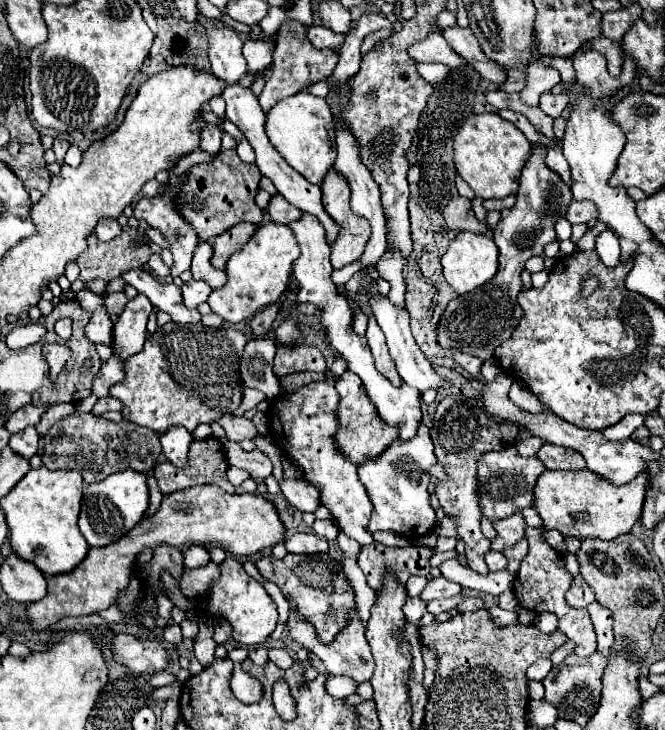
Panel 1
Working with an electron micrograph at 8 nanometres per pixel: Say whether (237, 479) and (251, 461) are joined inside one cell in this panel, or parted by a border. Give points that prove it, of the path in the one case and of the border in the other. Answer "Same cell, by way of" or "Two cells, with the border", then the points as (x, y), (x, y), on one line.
Two cells, with the border (230, 465), (236, 466), (237, 468), (242, 468), (243, 470), (247, 470), (247, 472), (249, 472), (250, 474), (250, 477)

